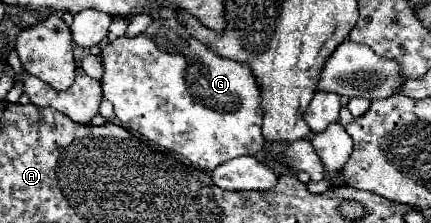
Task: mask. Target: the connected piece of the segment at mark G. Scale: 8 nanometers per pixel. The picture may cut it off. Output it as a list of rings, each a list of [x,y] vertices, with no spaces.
[[[171,16],[169,20],[153,20],[151,26],[137,38],[117,38],[101,52],[103,58],[103,96],[113,104],[115,116],[123,126],[145,138],[157,142],[163,148],[175,150],[197,164],[201,170],[211,172],[221,162],[237,156],[255,156],[263,150],[265,140],[261,134],[263,108],[259,104],[261,90],[247,64],[223,58],[215,54],[201,40],[193,38],[187,28]]]

